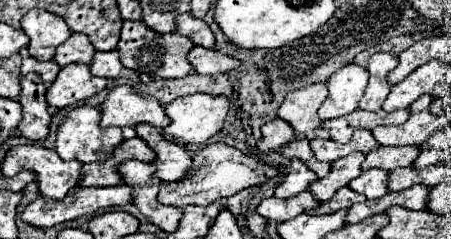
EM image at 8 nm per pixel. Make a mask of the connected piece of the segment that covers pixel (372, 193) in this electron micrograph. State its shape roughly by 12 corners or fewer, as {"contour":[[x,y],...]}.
{"contour":[[370,168],[350,188],[374,200],[388,192],[388,170]]}

